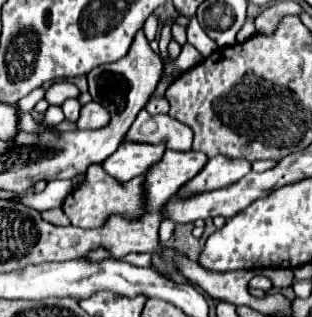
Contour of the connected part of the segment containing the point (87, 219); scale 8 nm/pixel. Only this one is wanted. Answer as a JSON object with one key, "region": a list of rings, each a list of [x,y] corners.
{"region":[[[91,165],[87,169],[87,179],[81,187],[73,189],[71,195],[65,199],[63,203],[63,211],[65,215],[71,219],[71,225],[81,227],[81,229],[95,229],[99,225],[103,225],[103,221],[113,215],[113,213],[123,213],[127,217],[139,217],[143,213],[143,177],[135,177],[131,181],[119,183],[115,177],[107,175],[99,165]]]}

